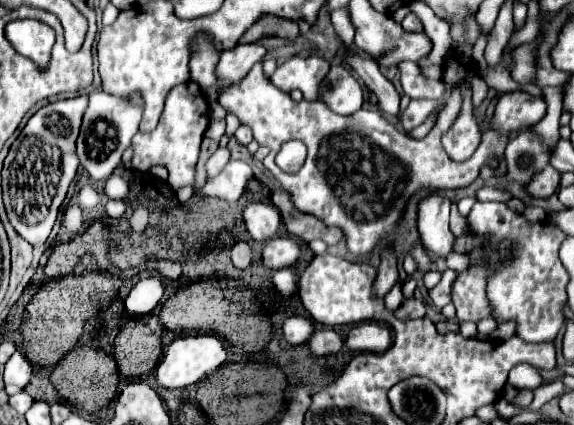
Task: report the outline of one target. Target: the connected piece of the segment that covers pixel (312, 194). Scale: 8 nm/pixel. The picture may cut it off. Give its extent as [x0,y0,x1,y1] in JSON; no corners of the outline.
[218,62,546,256]

